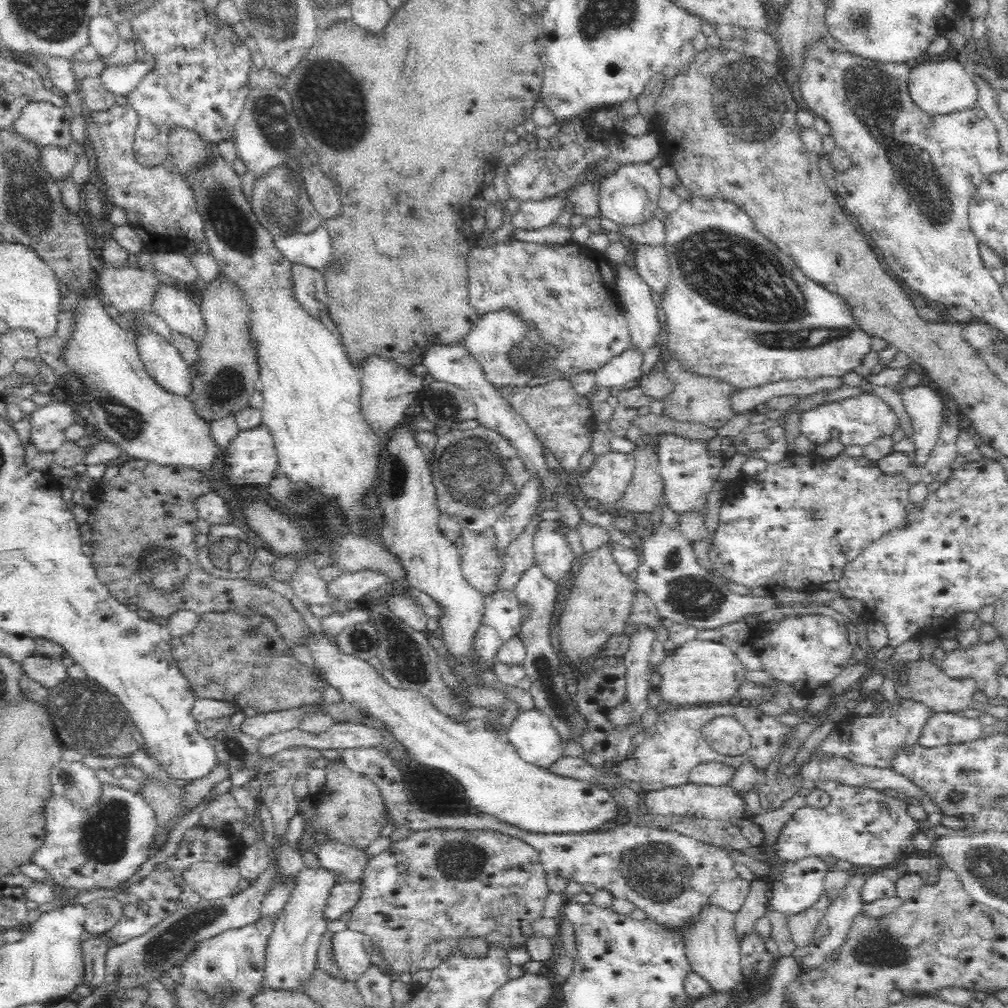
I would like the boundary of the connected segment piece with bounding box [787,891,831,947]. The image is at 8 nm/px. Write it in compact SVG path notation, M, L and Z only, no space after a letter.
M824 891L810 908L787 918L787 925L796 947L803 947L812 942L816 927L826 914L830 903L829 896Z

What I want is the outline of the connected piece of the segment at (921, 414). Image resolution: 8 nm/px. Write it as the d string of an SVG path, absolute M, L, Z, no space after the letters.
M928 382L918 388L904 390L901 398L914 428L914 467L922 470L936 444L945 404L941 393Z

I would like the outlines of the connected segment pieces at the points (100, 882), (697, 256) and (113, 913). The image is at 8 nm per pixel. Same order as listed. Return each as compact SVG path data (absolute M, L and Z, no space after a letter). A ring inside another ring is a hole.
M101 784L99 800L90 807L78 807L68 797L50 792L45 805L44 840L34 850L30 862L40 866L55 887L76 889L111 889L131 878L148 858L148 844L156 832L156 814L140 794L119 785Z
M693 196L690 200L680 200L680 206L674 212L669 212L666 220L662 221L664 225L664 247L669 255L669 282L665 287L665 292L660 294L662 299L662 310L666 315L666 326L664 330L668 331L668 344L666 351L668 355L678 359L682 363L682 369L696 375L710 377L712 379L728 382L737 390L759 387L779 380L798 380L798 379L819 379L820 377L833 376L841 377L847 372L856 368L864 358L865 354L871 351L871 338L862 328L856 325L856 317L852 312L852 307L844 301L844 298L832 293L814 280L806 278L802 270L796 266L796 262L784 254L780 248L776 248L772 242L768 242L754 226L752 218L738 208L734 202L726 200L723 196ZM782 278L788 278L796 284L798 292L804 294L804 298L794 298L792 286L784 284Z
M112 897L94 899L85 906L84 930L90 934L108 932L122 916L122 907Z

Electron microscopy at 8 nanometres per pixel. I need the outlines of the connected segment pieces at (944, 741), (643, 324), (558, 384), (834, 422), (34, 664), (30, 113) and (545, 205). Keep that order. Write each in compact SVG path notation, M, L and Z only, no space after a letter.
M934 713L922 727L918 743L925 748L972 743L983 737L982 729L979 719L956 713Z
M631 262L612 264L612 268L615 270L615 278L617 279L617 293L619 294L619 300L622 303L622 307L625 308L626 321L631 335L631 344L633 346L639 346L644 352L654 346L658 341L659 332L662 330L659 324L659 318L657 317L658 308L654 305L652 300L652 289L646 285L638 268Z
M554 379L534 387L529 386L530 381L528 380L528 384L524 387L502 387L500 394L507 401L507 404L526 421L526 424L532 429L536 438L555 456L564 470L564 476L568 483L571 484L571 481L575 478L580 459L592 442L594 419L589 397L583 398L574 392L569 379Z
M863 393L854 398L816 405L802 412L799 421L801 434L816 445L829 442L832 438L832 430L836 430L840 434L840 443L845 446L856 444L861 447L880 436L892 435L895 423L898 422L895 413L873 393Z
M34 654L24 659L21 663L23 672L32 680L45 686L47 689L58 686L68 678L66 665L62 660L52 660L44 655Z
M31 102L21 108L20 116L8 126L8 131L40 148L66 150L74 138L70 128L72 115L67 108L48 102Z
M572 189L546 200L521 200L516 214L512 214L512 227L538 230L554 223L564 208L564 198Z

